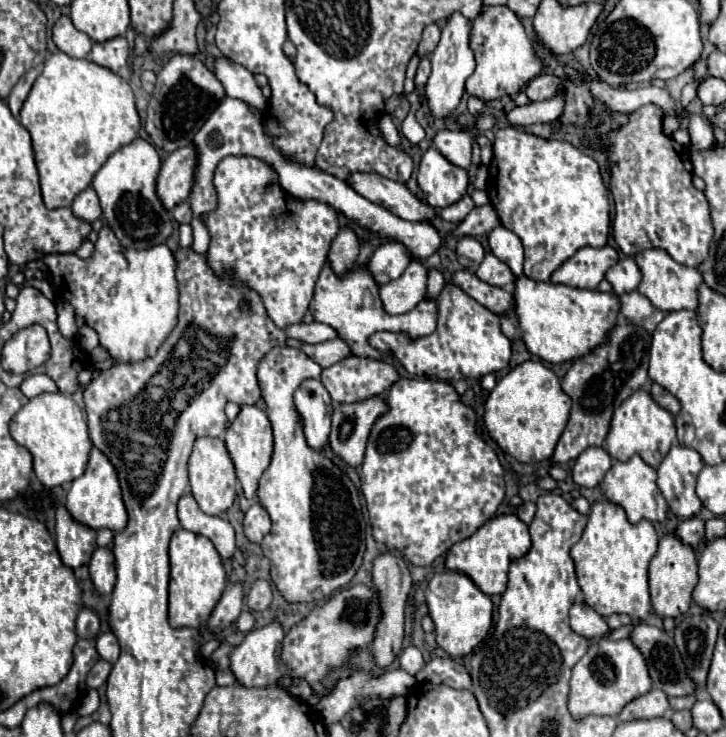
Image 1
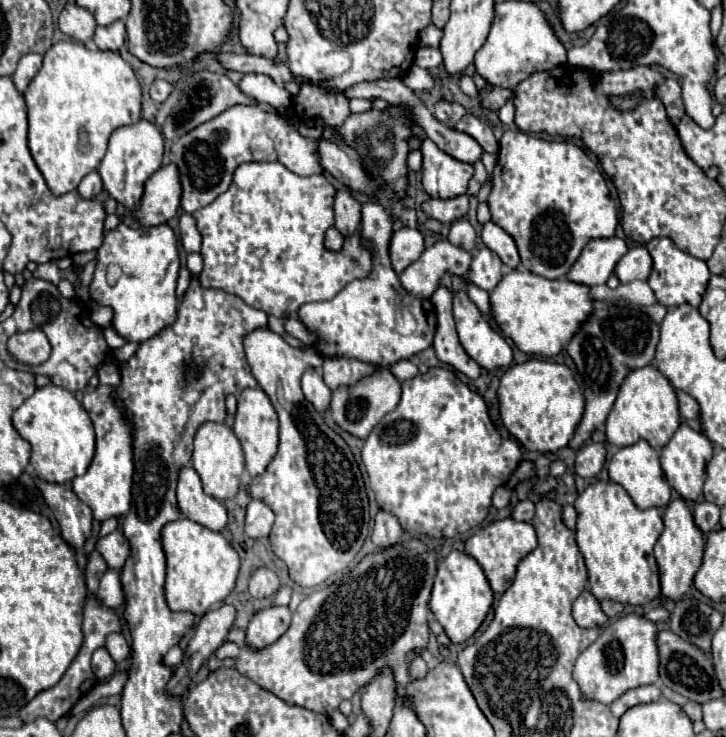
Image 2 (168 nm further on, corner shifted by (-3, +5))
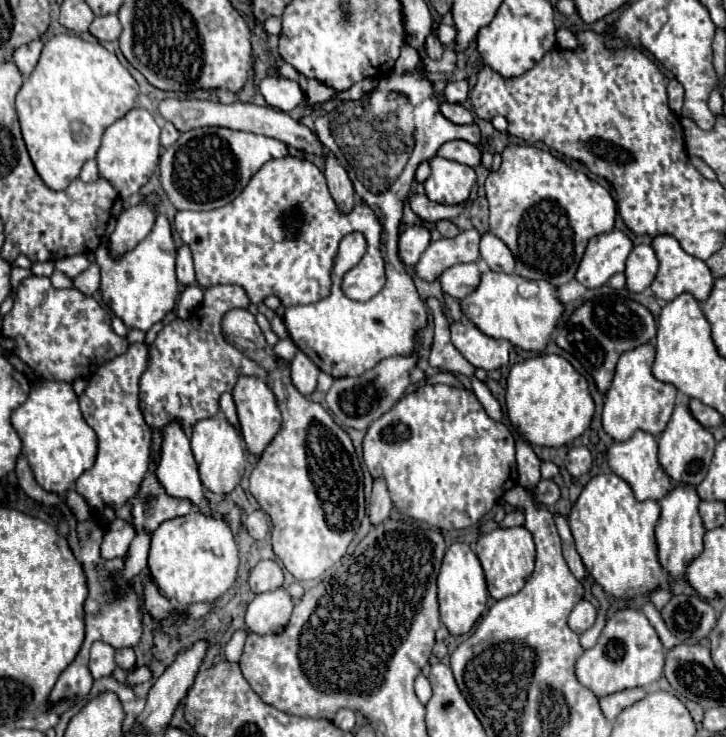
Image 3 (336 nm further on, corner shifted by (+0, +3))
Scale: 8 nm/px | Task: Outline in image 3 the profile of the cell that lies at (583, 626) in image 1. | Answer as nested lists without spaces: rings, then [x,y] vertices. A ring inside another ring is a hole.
[[[582,599],[582,601],[572,609],[572,613],[570,613],[570,617],[568,617],[568,625],[570,625],[570,629],[572,629],[574,633],[582,635],[586,629],[590,629],[590,627],[594,625],[594,619],[596,619],[596,609],[592,607],[592,603],[588,603],[588,601]]]

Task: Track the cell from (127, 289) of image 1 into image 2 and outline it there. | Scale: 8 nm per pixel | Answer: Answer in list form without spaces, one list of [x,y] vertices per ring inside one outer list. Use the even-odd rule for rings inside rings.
[[[119,223],[113,231],[105,233],[103,243],[97,249],[97,269],[95,269],[93,281],[89,285],[89,295],[95,303],[113,309],[111,327],[117,331],[117,335],[121,335],[125,341],[131,341],[131,343],[143,343],[143,341],[155,337],[157,333],[161,333],[165,327],[169,327],[177,319],[179,299],[175,295],[175,287],[177,287],[179,267],[181,267],[179,243],[177,243],[177,237],[175,237],[175,233],[171,231],[169,225],[157,225],[157,227],[147,227],[147,229],[131,229],[123,223]],[[113,263],[121,267],[123,275],[119,277],[119,281],[115,285],[109,285],[107,279],[105,279],[105,273],[107,273],[107,267],[113,265]]]

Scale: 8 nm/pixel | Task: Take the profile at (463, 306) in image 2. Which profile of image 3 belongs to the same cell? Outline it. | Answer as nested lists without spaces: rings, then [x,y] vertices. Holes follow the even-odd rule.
[[[452,323],[450,325],[454,347],[474,365],[484,371],[500,369],[509,363],[510,343],[504,339],[492,339],[480,329]]]

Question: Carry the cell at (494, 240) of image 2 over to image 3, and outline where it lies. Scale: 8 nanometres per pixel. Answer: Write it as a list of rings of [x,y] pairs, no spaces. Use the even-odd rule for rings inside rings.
[[[486,233],[480,241],[480,257],[492,271],[514,273],[514,257],[510,249],[492,233]]]

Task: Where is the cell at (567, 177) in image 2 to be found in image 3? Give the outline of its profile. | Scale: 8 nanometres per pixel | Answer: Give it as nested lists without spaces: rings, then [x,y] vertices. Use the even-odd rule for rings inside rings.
[[[510,145],[502,153],[502,165],[486,179],[486,199],[490,203],[490,233],[502,239],[516,259],[516,275],[524,279],[544,279],[554,287],[574,279],[590,237],[614,229],[616,203],[612,195],[582,171],[574,171],[552,153],[534,145]]]

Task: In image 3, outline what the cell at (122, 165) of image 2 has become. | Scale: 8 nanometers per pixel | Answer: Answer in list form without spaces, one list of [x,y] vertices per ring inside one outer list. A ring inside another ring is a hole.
[[[136,107],[130,109],[124,117],[114,121],[104,131],[96,161],[98,161],[100,177],[116,185],[122,199],[128,199],[132,193],[138,193],[140,187],[148,183],[150,175],[158,165],[158,155],[160,155],[160,127],[150,111]]]

